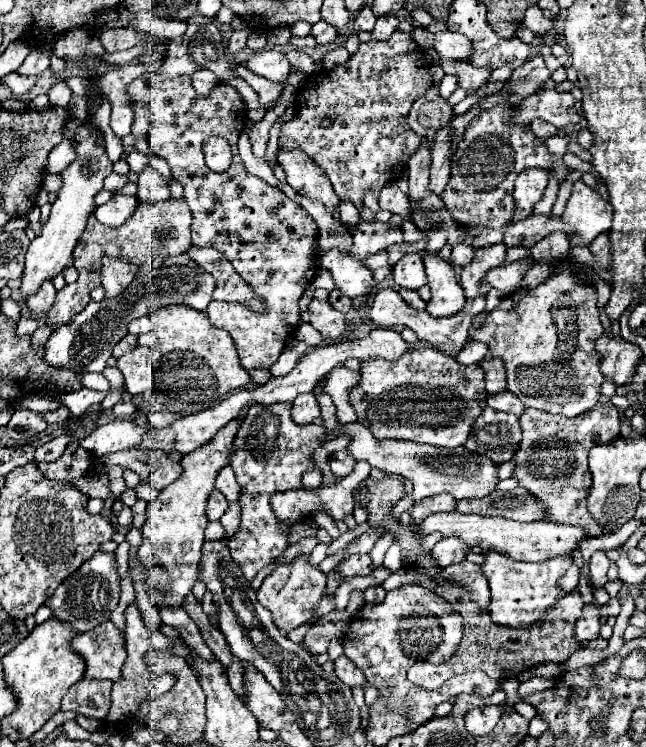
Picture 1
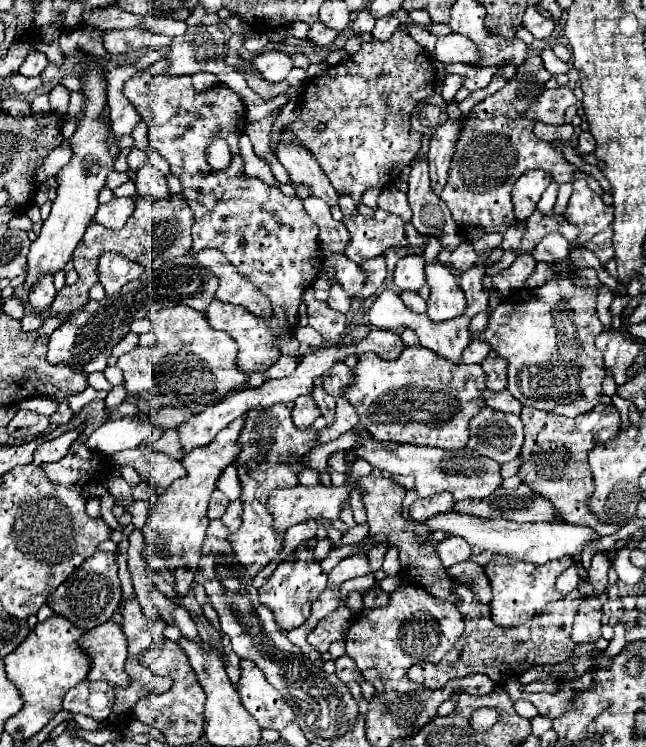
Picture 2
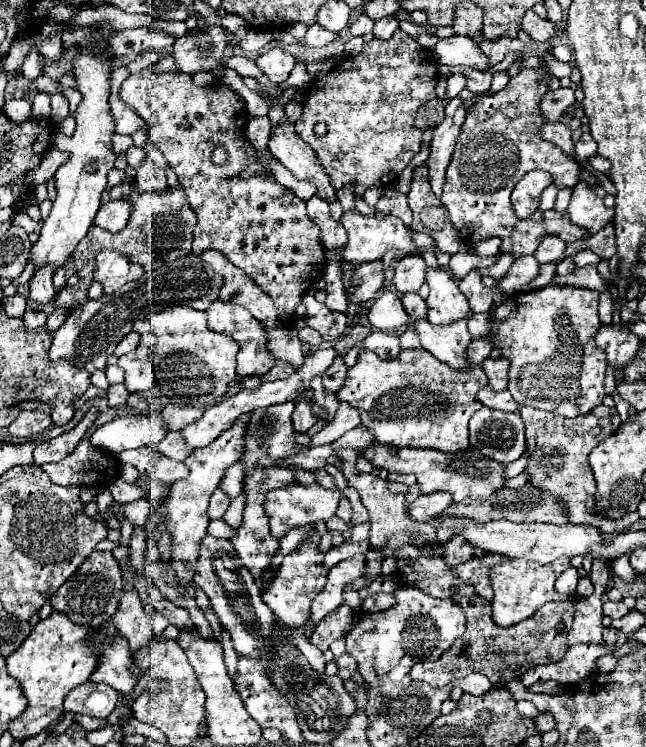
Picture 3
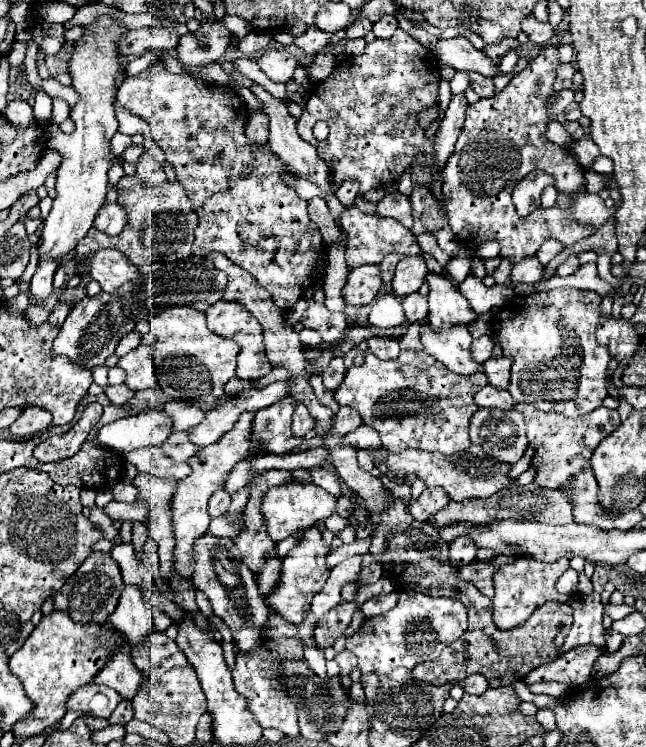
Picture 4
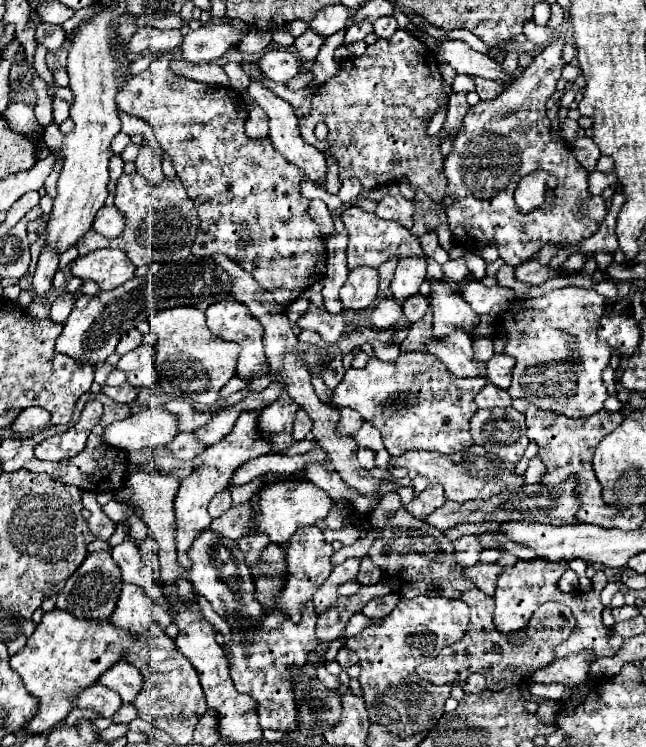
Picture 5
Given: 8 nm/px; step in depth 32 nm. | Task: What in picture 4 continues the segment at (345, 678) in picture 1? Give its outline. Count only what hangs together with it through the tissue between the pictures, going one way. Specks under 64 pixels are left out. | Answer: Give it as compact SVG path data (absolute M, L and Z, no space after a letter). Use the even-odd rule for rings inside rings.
M342 650L338 656L336 656L336 662L340 664L340 674L350 674L350 670L356 666L356 656L348 650Z

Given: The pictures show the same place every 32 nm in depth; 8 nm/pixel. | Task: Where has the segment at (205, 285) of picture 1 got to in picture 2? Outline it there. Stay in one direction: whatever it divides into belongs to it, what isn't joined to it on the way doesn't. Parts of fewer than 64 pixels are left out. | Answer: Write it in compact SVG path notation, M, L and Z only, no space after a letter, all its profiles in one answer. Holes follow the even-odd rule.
M192 254L168 260L162 268L150 270L140 280L128 282L124 290L114 298L104 298L102 302L88 300L78 312L72 312L68 320L54 330L48 344L48 362L64 362L82 372L98 372L106 368L106 360L112 354L112 348L130 332L130 324L138 318L146 318L152 312L158 312L166 306L186 304L194 310L206 310L214 300L218 290L218 278L204 266L196 262Z

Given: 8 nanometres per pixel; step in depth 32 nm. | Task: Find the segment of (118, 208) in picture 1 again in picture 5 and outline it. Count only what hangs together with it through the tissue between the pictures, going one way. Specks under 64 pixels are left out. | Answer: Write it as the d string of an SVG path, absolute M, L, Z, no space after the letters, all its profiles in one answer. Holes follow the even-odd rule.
M102 206L94 218L92 230L106 236L106 238L116 238L124 228L124 218L120 212L116 212L116 206Z

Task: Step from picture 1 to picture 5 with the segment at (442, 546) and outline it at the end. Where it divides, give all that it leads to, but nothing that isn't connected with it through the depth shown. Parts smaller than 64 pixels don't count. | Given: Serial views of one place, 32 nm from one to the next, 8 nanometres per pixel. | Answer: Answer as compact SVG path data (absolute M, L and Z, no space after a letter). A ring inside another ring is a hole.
M462 536L456 542L456 560L462 566L474 566L480 562L480 552L484 550L482 542L476 536Z

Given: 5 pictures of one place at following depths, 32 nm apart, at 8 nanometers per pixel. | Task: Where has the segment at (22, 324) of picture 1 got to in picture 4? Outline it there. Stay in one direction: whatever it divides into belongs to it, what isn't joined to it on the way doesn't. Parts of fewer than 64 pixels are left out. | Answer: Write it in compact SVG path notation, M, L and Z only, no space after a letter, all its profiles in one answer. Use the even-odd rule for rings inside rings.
M32 302L32 304L26 308L26 314L24 314L24 316L28 318L28 322L30 322L32 326L40 326L42 322L46 322L46 320L48 320L50 310L48 310L48 308L44 308L42 304Z

